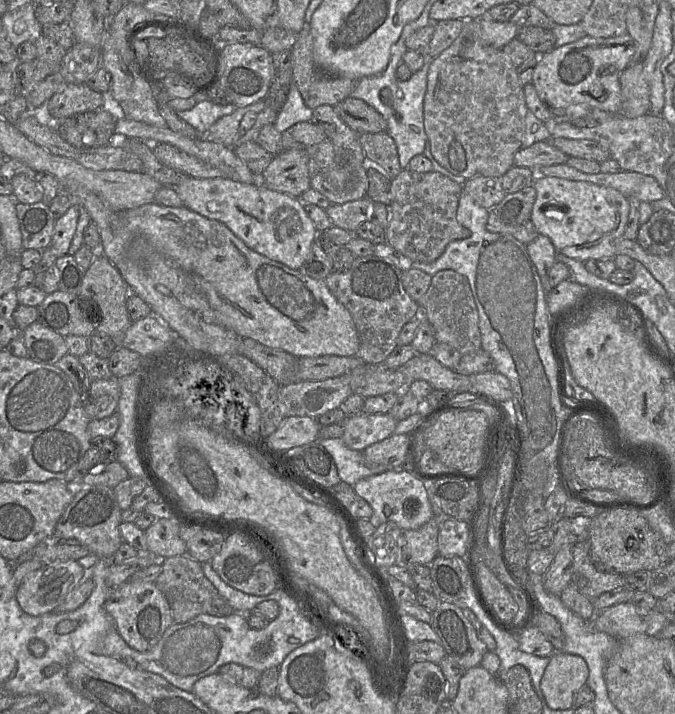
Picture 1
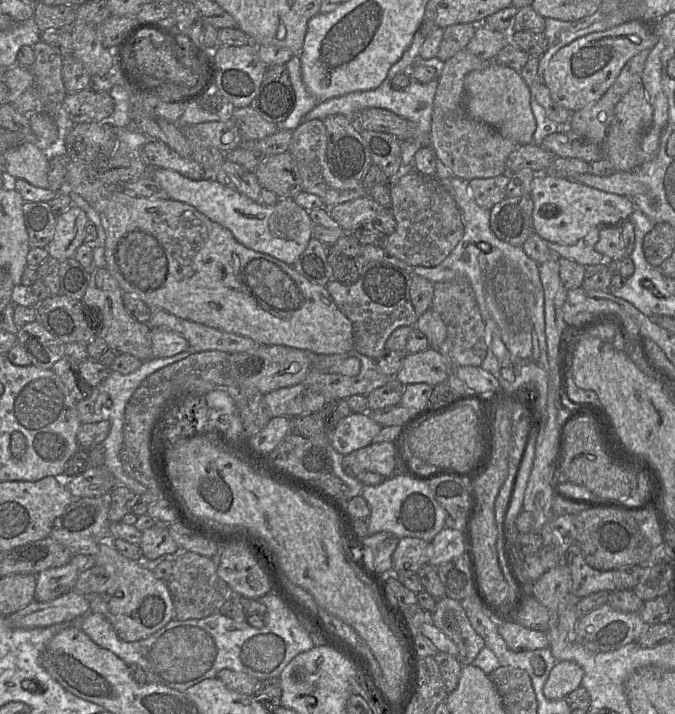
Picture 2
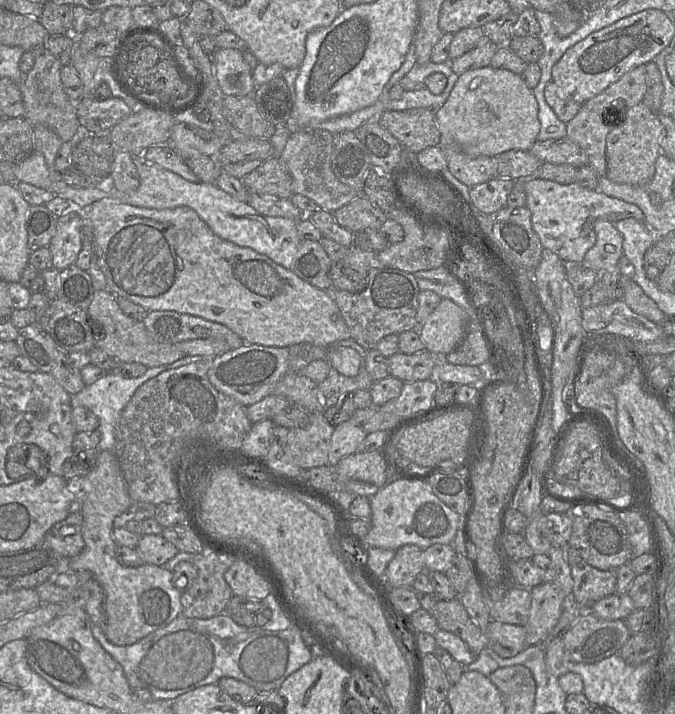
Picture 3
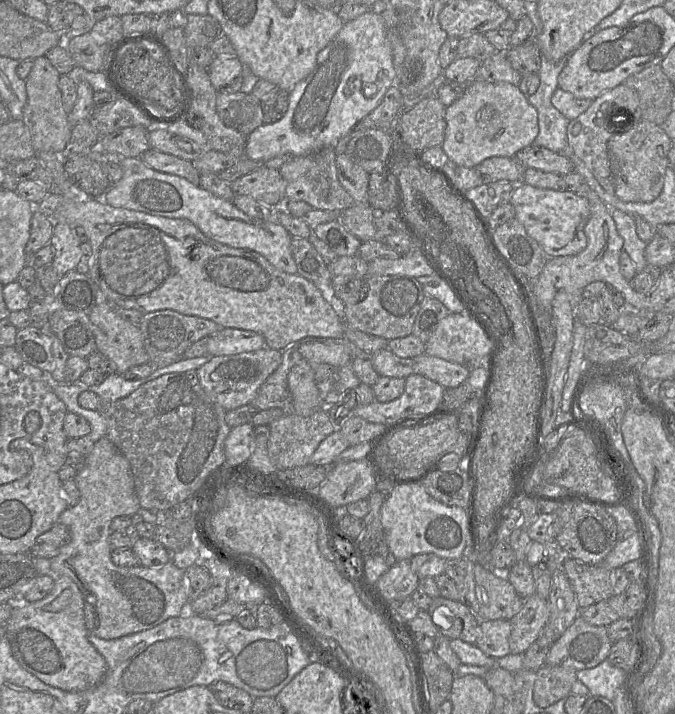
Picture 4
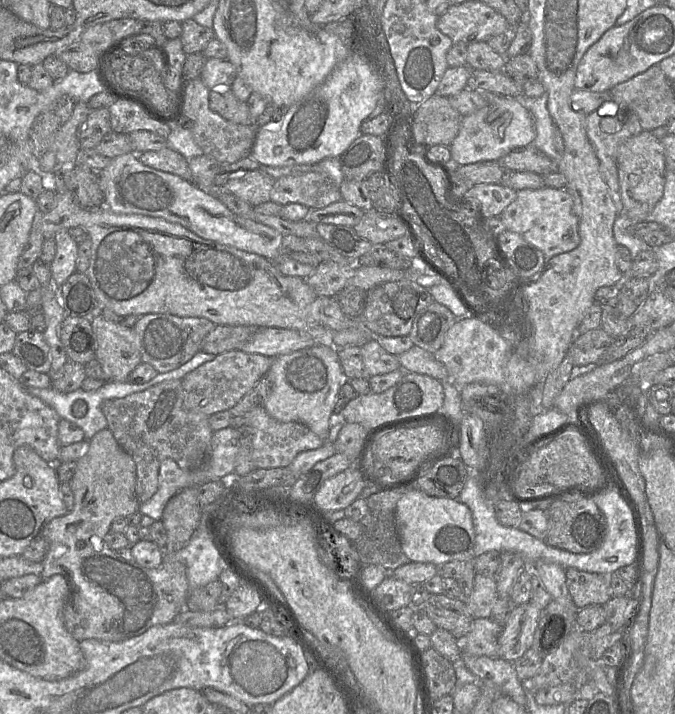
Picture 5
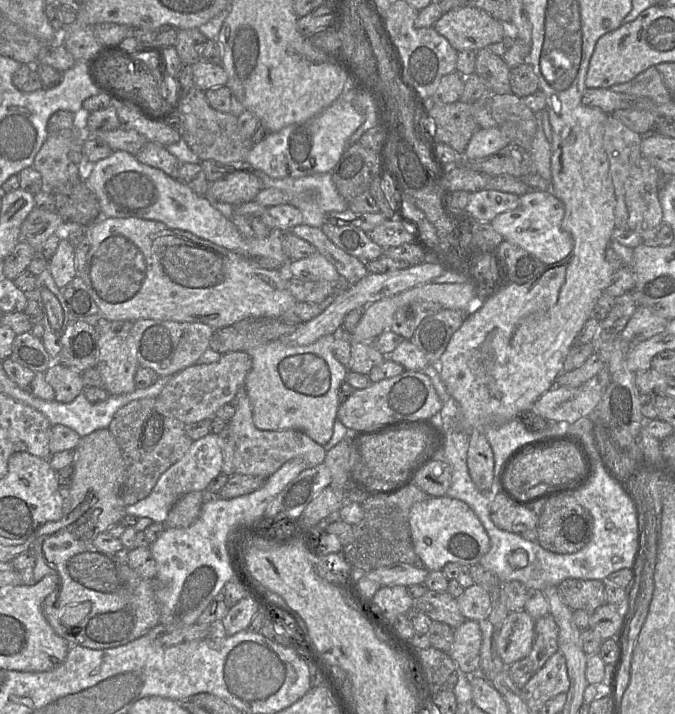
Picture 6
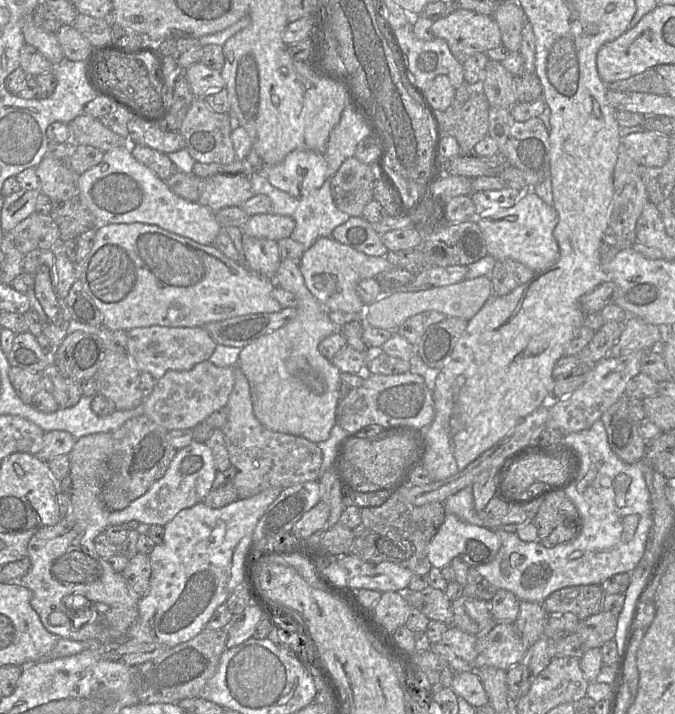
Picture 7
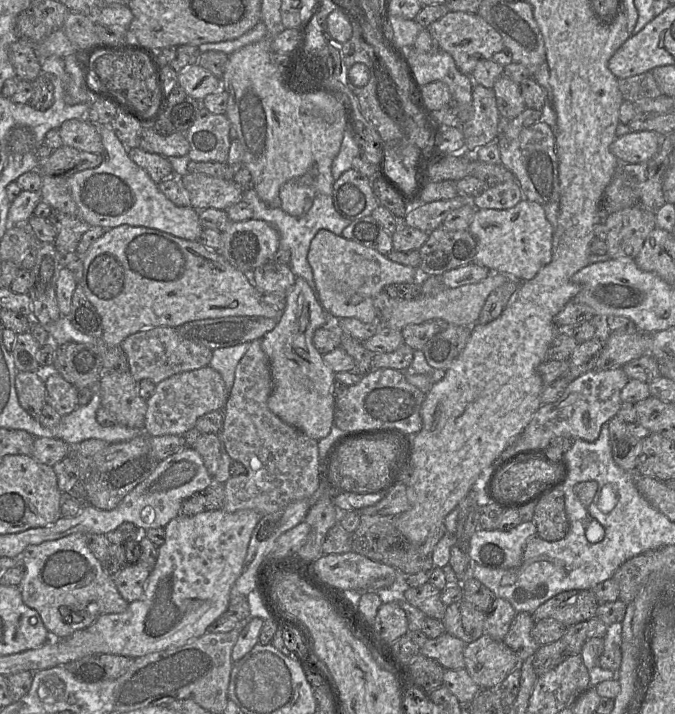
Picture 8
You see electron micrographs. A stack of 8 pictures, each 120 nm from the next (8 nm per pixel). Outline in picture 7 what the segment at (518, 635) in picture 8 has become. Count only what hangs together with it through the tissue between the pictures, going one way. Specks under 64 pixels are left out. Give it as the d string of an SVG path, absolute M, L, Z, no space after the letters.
M520 601L519 613L514 625L524 642L532 645L544 636L548 616L542 603Z

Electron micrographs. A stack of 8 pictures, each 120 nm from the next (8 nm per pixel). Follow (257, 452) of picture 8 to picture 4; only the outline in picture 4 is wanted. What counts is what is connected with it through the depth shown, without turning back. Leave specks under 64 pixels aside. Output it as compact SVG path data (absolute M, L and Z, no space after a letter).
M324 410L316 411L310 416L286 413L286 415L273 421L268 426L270 429L267 443L268 455L278 470L309 464L312 454L321 441L335 430L329 416Z

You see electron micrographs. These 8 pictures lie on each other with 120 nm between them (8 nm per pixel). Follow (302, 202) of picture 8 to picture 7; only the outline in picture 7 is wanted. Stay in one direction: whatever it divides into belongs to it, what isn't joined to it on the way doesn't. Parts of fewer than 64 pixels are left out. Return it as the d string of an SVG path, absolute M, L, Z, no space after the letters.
M295 150L290 152L285 159L274 166L265 166L261 172L272 186L280 189L293 197L307 195L311 191L319 189L327 180L327 161L324 154L310 150Z

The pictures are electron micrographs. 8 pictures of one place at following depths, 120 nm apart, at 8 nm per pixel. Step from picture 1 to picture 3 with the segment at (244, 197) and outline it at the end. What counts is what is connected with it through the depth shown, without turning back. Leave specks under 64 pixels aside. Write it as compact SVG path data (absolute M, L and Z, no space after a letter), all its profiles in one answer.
M137 159L137 171L140 179L138 188L126 194L116 194L124 203L152 209L189 207L221 239L241 247L249 247L293 271L296 254L301 243L297 220L263 215L247 202L235 199L215 183L189 182L174 172L159 165L145 162L142 159Z

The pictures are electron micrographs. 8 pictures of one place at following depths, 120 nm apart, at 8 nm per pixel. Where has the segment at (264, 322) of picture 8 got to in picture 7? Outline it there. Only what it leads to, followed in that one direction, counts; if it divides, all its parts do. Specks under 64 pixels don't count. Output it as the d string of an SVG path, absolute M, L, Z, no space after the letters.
M287 307L279 312L247 314L210 322L202 327L217 345L243 348L259 337L283 327L296 314L296 307Z

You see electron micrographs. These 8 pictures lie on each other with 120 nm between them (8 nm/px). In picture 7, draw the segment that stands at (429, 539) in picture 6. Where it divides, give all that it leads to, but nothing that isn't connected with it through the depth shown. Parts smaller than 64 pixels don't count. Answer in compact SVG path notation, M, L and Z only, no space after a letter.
M445 514L443 523L427 546L427 557L431 566L441 569L454 558L460 558L470 567L491 562L501 546L496 530L464 522L454 514Z

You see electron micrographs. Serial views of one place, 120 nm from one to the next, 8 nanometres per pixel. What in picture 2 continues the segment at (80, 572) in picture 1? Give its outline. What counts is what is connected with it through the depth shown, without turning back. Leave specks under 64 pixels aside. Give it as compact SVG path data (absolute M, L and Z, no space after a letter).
M72 564L49 568L36 575L35 601L54 600L71 591L80 571Z

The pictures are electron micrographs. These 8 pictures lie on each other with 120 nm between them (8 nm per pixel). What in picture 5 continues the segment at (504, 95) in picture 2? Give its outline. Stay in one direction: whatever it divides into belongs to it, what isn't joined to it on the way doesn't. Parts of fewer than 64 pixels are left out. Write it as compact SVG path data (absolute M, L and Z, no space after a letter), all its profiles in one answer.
M497 97L488 106L462 117L459 133L449 146L453 166L497 161L513 149L532 144L535 137L530 112L515 97Z

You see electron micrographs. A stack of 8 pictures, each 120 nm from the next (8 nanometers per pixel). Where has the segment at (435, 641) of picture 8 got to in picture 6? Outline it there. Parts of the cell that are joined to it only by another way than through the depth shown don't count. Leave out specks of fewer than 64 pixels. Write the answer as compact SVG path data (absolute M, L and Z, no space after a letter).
M465 620L453 633L453 642L446 653L456 663L459 671L466 675L480 674L482 635L479 622Z

